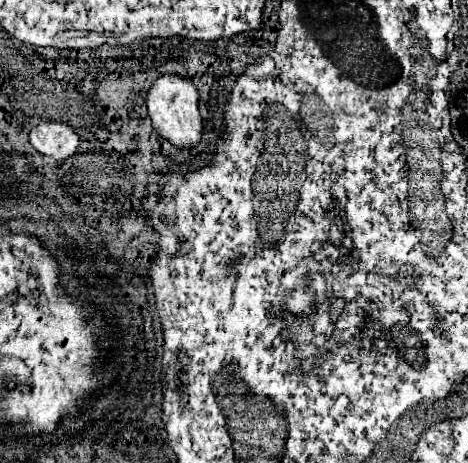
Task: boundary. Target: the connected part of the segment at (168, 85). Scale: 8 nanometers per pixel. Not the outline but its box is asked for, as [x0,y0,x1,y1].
[148,78,202,148]

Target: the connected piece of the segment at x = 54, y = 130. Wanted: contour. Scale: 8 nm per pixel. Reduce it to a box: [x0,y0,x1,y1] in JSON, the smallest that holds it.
[30,122,80,160]

